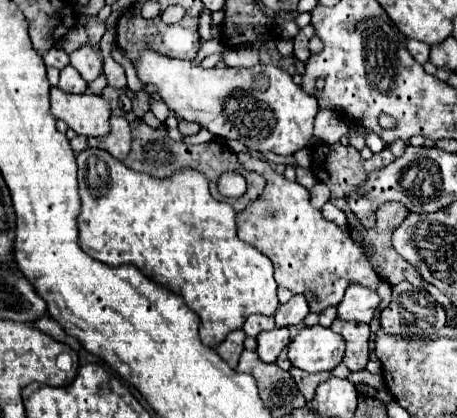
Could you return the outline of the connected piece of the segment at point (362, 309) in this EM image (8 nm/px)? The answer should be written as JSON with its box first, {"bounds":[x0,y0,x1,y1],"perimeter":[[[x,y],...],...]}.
{"bounds":[338,285,380,323],"perimeter":[[[350,285],[338,305],[338,317],[344,321],[370,323],[380,309],[380,295],[364,285]]]}

